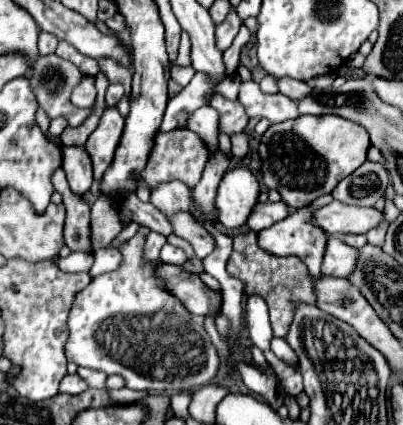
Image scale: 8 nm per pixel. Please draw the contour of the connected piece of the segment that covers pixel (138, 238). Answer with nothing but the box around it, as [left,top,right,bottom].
[65,227,219,391]

